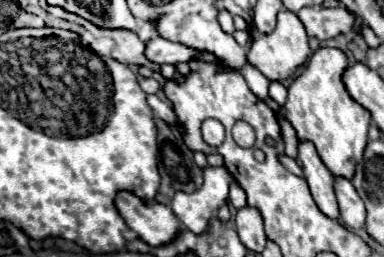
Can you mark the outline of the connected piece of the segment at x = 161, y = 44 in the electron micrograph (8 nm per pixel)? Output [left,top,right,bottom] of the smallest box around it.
[146,38,218,64]

